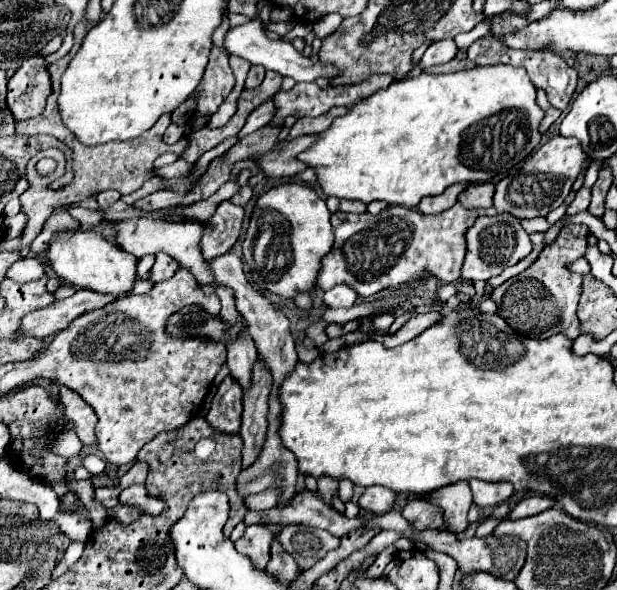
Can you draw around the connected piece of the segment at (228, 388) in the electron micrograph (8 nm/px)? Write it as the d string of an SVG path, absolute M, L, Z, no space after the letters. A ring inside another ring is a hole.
M228 375L220 383L220 387L212 399L210 411L206 413L206 421L216 431L236 435L240 431L240 417L242 417L242 389Z

